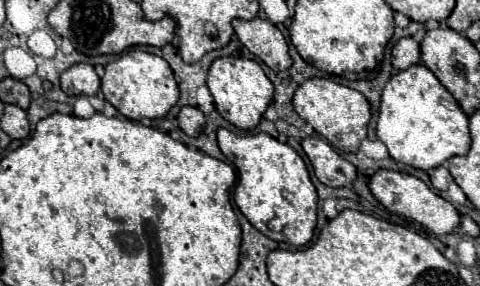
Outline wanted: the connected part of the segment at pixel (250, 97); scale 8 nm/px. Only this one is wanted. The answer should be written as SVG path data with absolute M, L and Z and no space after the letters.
M236 56L216 58L208 70L206 86L210 88L218 114L240 130L252 130L258 126L266 108L272 102L272 92L274 92L272 82L266 78L264 70L256 60L236 58Z

